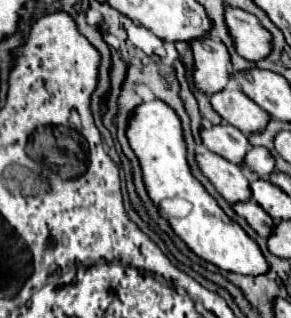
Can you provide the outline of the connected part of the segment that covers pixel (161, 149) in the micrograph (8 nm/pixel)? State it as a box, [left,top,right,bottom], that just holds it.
[125,99,269,275]

